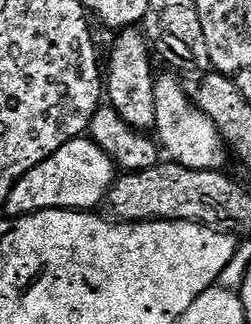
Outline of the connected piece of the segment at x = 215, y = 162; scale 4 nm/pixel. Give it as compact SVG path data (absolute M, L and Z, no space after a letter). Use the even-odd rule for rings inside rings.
M159 74L154 80L154 101L156 103L157 142L173 162L197 171L216 171L225 168L227 148L217 125L194 104L193 98L185 91L173 74Z

